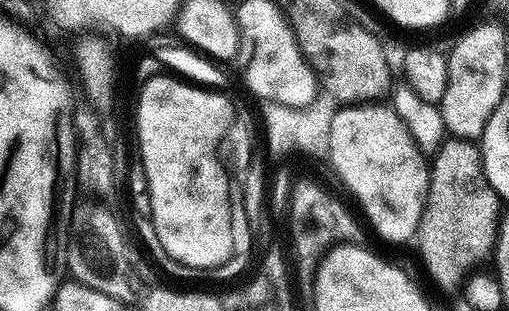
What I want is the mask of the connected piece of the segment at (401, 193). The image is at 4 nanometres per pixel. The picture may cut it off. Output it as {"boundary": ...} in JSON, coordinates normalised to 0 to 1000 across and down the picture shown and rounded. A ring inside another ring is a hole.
{"boundary":[[[725,328],[705,341],[676,341],[662,354],[648,399],[642,511],[652,521],[654,547],[668,563],[670,585],[692,614],[692,630],[707,653],[717,701],[731,717],[733,740],[750,768],[786,785],[792,772],[807,775],[815,762],[817,730],[829,701],[833,643],[841,633],[845,540],[837,524],[835,492],[819,476],[770,344],[747,328]]]}

